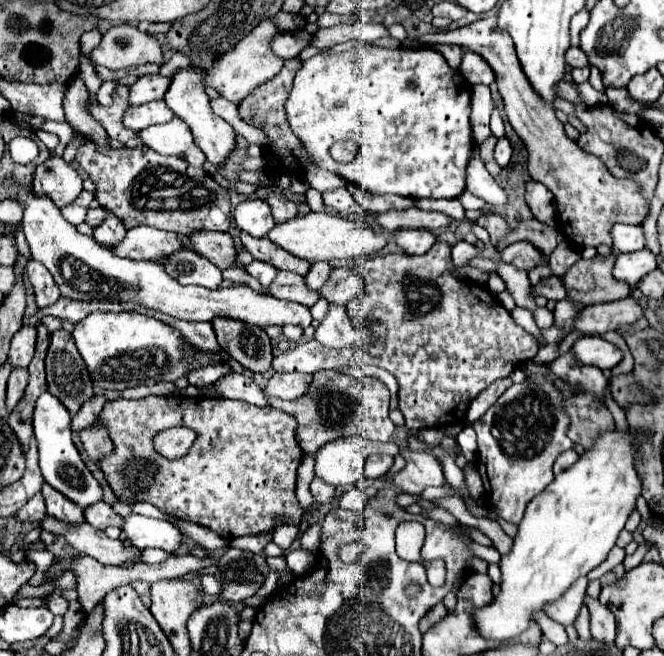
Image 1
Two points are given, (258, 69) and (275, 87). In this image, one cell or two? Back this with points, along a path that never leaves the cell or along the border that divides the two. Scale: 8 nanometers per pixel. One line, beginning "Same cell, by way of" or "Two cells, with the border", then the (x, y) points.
Two cells, with the border (238, 105), (252, 90), (267, 82), (270, 78), (274, 78), (282, 69), (285, 59)

